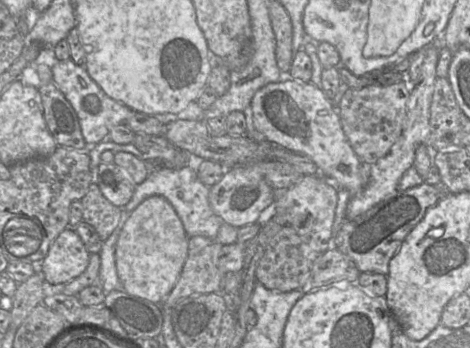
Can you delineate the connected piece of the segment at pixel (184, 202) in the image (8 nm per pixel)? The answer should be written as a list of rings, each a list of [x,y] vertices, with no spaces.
[[[197,163],[177,169],[158,167],[151,171],[141,184],[136,185],[132,198],[122,209],[131,213],[146,198],[160,195],[172,204],[189,237],[204,236],[216,239],[219,228],[224,221],[213,212],[209,204],[209,190],[210,187],[198,179]]]

